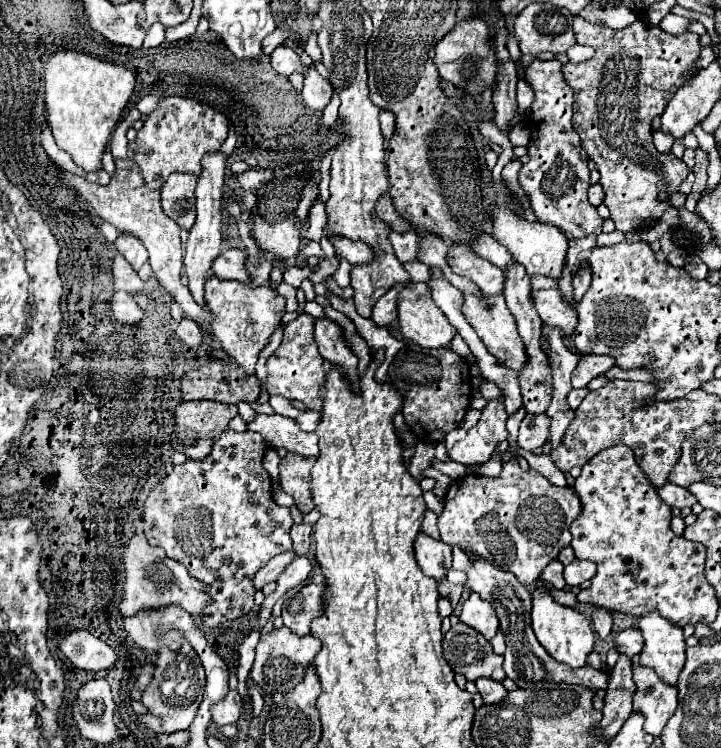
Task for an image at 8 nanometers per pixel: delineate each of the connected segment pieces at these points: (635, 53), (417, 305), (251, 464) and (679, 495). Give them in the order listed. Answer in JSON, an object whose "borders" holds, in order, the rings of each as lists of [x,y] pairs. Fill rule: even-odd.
{"borders":[[[[574,16],[572,28],[578,44],[586,44],[596,50],[594,58],[586,64],[564,64],[562,68],[566,82],[574,90],[574,130],[580,134],[588,156],[594,160],[600,172],[600,182],[606,192],[604,204],[610,210],[616,230],[628,232],[644,228],[660,220],[662,214],[672,208],[670,196],[678,192],[688,174],[688,166],[680,158],[676,158],[672,152],[660,154],[656,150],[652,142],[652,120],[654,116],[662,114],[662,104],[666,104],[670,92],[674,92],[674,84],[684,80],[686,72],[696,68],[700,58],[699,36],[689,31],[681,35],[666,34],[660,26],[650,26],[642,18],[636,18],[626,28],[612,30],[602,24],[592,24],[582,16]],[[660,192],[668,192],[668,198],[660,200]]],[[[412,282],[410,288],[404,288],[398,294],[398,320],[402,334],[414,344],[424,348],[446,348],[452,344],[452,338],[456,336],[456,328],[448,322],[444,312],[434,304],[430,286],[422,282]]],[[[226,430],[218,438],[218,450],[212,448],[210,458],[202,462],[188,460],[182,466],[174,466],[174,470],[148,494],[144,502],[142,520],[146,540],[164,548],[170,558],[186,564],[194,578],[212,586],[212,604],[206,606],[206,628],[214,628],[214,624],[248,614],[254,608],[254,574],[264,568],[270,558],[292,548],[290,508],[280,506],[274,500],[272,480],[262,466],[264,450],[266,442],[257,432],[247,430],[238,434],[234,430]]],[[[666,484],[658,488],[658,494],[662,494],[662,500],[674,508],[692,508],[696,504],[696,498],[682,486],[676,484]]]]}

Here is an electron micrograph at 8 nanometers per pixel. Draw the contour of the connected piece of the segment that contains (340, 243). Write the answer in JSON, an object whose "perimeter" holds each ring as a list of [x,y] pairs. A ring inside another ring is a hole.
{"perimeter":[[[336,238],[332,240],[338,256],[346,258],[352,266],[358,266],[358,264],[368,264],[376,258],[376,252],[372,246],[368,246],[366,242],[352,242],[348,238]]]}

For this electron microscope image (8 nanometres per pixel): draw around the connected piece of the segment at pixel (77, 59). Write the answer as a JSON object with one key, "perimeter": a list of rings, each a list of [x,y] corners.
{"perimeter":[[[66,52],[66,56],[52,56],[48,60],[48,126],[56,144],[68,152],[72,160],[86,172],[98,172],[102,168],[102,154],[114,128],[122,120],[122,110],[134,92],[134,84],[134,74],[128,68],[84,56],[80,52]]]}

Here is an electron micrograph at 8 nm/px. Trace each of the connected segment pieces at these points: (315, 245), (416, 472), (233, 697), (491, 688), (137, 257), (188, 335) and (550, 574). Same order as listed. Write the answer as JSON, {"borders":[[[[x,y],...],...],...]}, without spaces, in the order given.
{"borders":[[[[308,240],[304,242],[304,246],[300,248],[300,256],[306,260],[310,256],[316,256],[318,260],[324,260],[324,252],[322,252],[322,246],[320,242],[314,242],[314,240]]],[[[418,442],[416,444],[416,452],[414,456],[410,458],[410,464],[408,464],[408,470],[410,474],[416,478],[416,480],[422,480],[422,470],[426,468],[432,468],[432,460],[434,460],[434,444],[424,444],[424,442]]],[[[230,690],[228,696],[214,704],[210,708],[212,712],[212,720],[218,724],[218,726],[226,726],[226,724],[234,724],[238,722],[240,718],[240,706],[242,706],[242,696],[236,692],[236,690]]],[[[480,678],[476,680],[476,686],[486,704],[500,704],[508,696],[508,690],[502,686],[502,682],[496,682],[492,678]]],[[[120,232],[118,238],[116,238],[116,242],[114,242],[114,246],[116,246],[116,250],[118,250],[136,270],[140,270],[140,266],[148,260],[148,252],[146,252],[144,244],[142,244],[136,236],[132,236],[132,234]]],[[[183,319],[176,329],[177,336],[190,347],[199,347],[202,344],[202,334],[198,325],[190,320]]],[[[554,560],[552,564],[548,564],[548,568],[544,568],[544,572],[542,572],[542,580],[544,580],[544,582],[550,582],[556,590],[562,590],[562,588],[566,586],[562,562]]]]}

